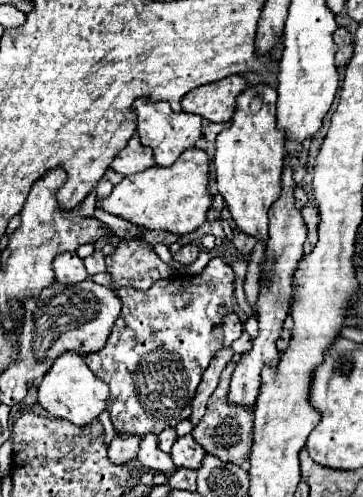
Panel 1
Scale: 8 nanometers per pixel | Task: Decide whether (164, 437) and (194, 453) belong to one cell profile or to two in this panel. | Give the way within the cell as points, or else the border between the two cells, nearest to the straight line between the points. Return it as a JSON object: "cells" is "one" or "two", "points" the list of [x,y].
{"cells":"two","points":[[169,452],[171,451],[172,446],[174,445],[174,442],[176,441],[177,437]]}

